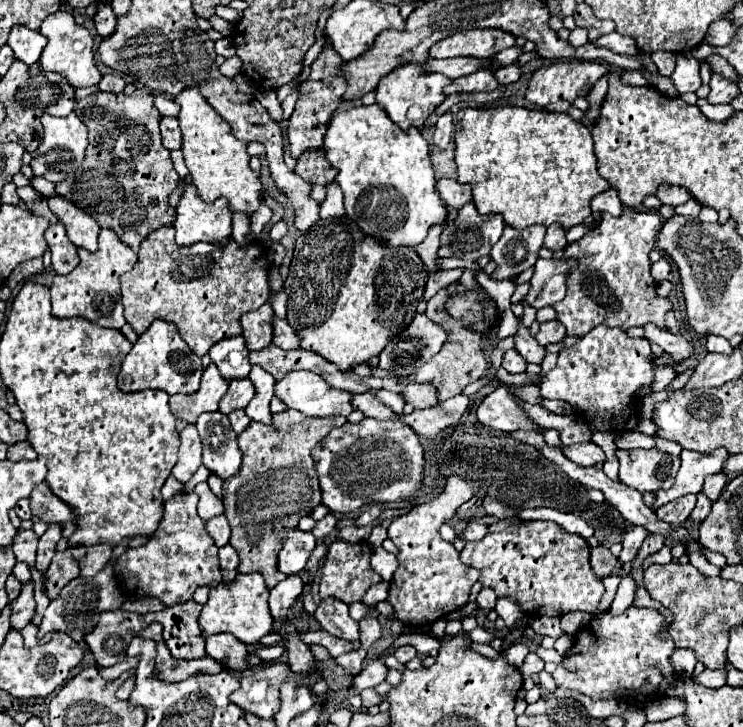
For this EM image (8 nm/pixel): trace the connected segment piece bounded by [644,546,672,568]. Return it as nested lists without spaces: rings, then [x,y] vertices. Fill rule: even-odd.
[[[664,546],[660,552],[656,552],[656,554],[652,554],[652,556],[648,556],[646,560],[644,560],[644,568],[648,568],[648,566],[652,566],[652,564],[667,564],[672,560],[672,554],[670,554],[670,546]]]

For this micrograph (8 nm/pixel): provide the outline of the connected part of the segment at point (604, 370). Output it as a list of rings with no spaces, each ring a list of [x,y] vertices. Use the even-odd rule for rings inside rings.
[[[596,326],[594,330],[590,330],[582,340],[578,340],[578,344],[566,348],[560,352],[558,358],[558,366],[548,372],[546,380],[540,386],[540,394],[542,398],[560,398],[566,400],[574,406],[576,414],[580,416],[588,416],[588,420],[592,420],[594,416],[602,416],[604,420],[612,422],[616,432],[626,432],[626,430],[636,430],[638,424],[638,398],[636,392],[652,382],[652,362],[648,360],[652,354],[650,344],[646,338],[630,338],[624,330],[620,328],[610,328],[610,326]]]

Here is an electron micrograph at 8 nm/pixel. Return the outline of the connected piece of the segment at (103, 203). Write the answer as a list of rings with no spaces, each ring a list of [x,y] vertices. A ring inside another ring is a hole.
[[[138,88],[132,96],[94,92],[84,100],[80,100],[74,106],[74,110],[88,128],[90,144],[86,148],[86,158],[78,168],[78,172],[58,182],[54,194],[70,200],[74,206],[88,212],[102,228],[114,230],[128,248],[138,252],[140,242],[146,238],[146,234],[154,232],[156,228],[174,224],[174,206],[168,204],[168,196],[180,182],[170,160],[170,150],[162,146],[160,128],[158,128],[162,116],[154,106],[154,96],[144,88]]]

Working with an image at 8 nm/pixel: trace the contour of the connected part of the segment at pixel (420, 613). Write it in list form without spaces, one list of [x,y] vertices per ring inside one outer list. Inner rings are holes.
[[[452,474],[440,496],[392,520],[388,528],[388,538],[400,550],[400,554],[396,556],[400,566],[390,582],[388,602],[394,608],[394,616],[402,624],[410,628],[424,628],[448,616],[450,612],[462,608],[468,602],[470,588],[480,578],[480,572],[462,564],[456,548],[440,538],[440,526],[448,522],[456,514],[456,510],[464,502],[468,502],[474,494],[478,494],[482,488],[484,482],[480,480]]]

